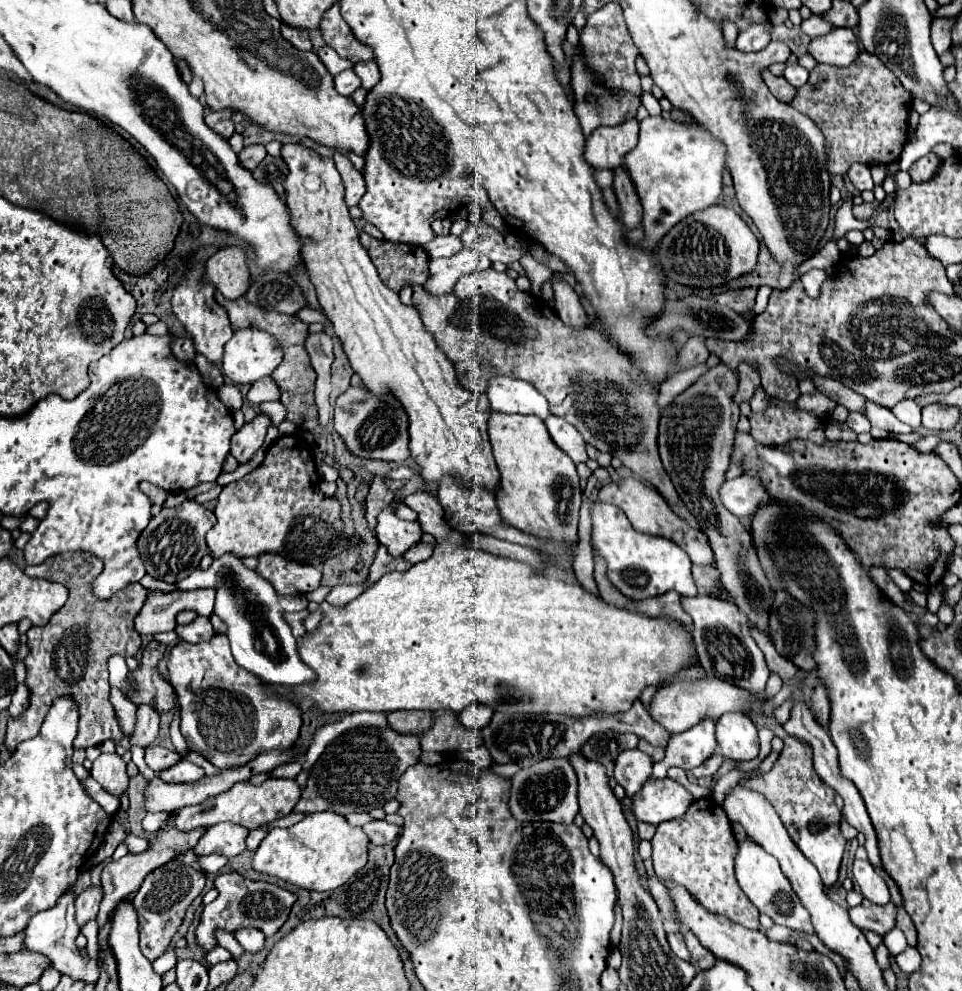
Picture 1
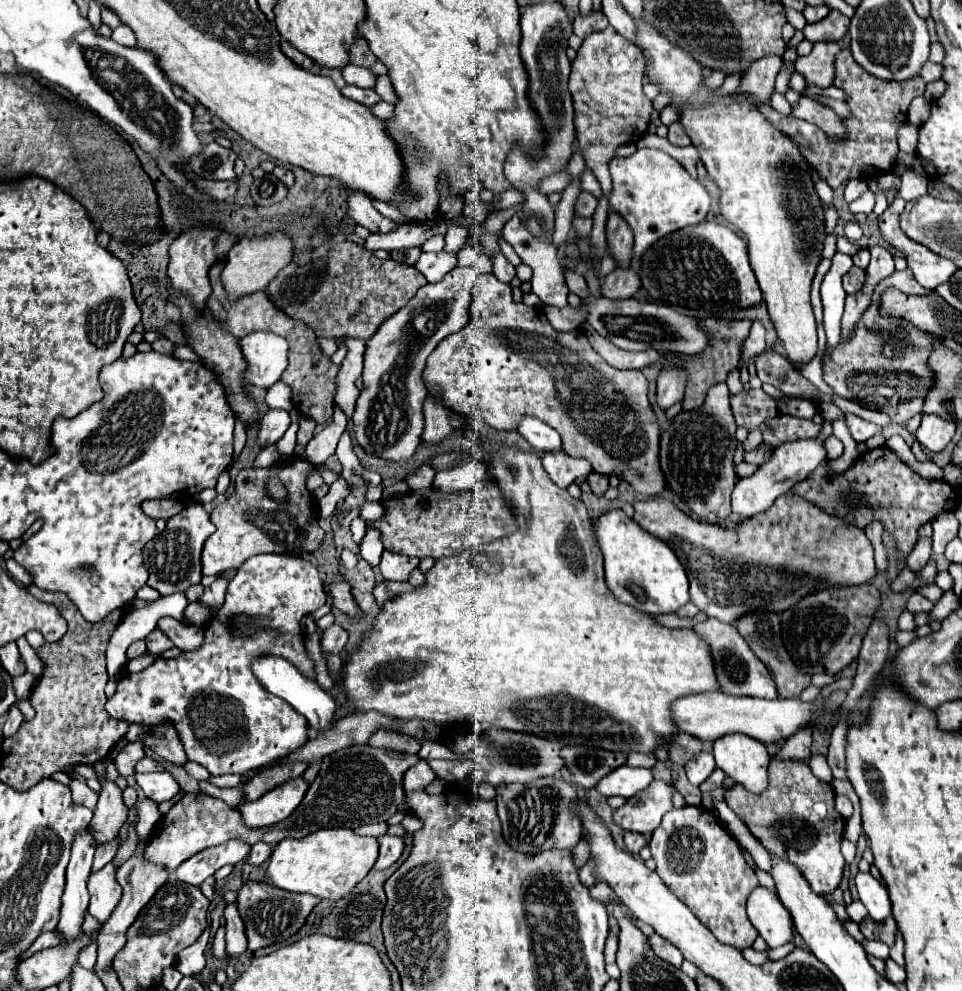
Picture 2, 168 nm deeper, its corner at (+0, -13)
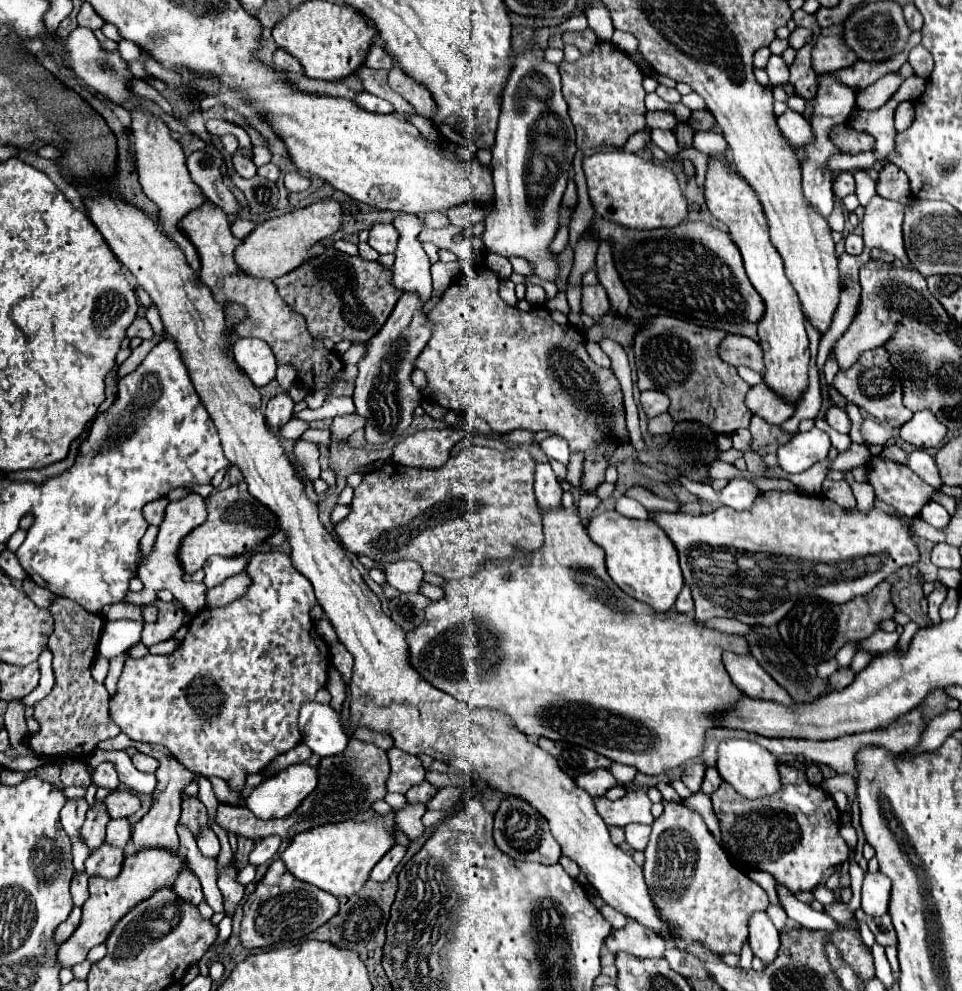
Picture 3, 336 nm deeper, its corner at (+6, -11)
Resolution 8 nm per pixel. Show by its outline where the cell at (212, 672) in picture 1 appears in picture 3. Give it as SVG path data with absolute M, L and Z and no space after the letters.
M277 550L253 554L249 564L247 564L247 574L253 578L253 584L249 586L245 596L233 600L227 606L203 608L205 612L197 612L193 616L191 624L189 624L187 636L179 642L175 652L165 654L165 656L147 654L143 658L131 658L129 656L125 660L125 666L123 666L123 672L121 672L119 684L117 684L117 694L111 698L111 718L123 730L123 734L127 734L135 742L149 742L149 744L165 746L187 770L191 770L191 772L199 770L195 774L201 774L201 776L219 776L235 792L243 792L245 790L247 774L257 774L257 772L265 770L279 754L285 754L287 750L295 748L301 742L301 732L297 728L299 708L305 702L314 701L317 691L325 688L327 682L329 682L329 676L327 676L327 670L329 670L329 646L317 634L317 630L313 626L313 620L309 616L309 610L317 604L311 582L293 568L291 558L287 554L277 552Z

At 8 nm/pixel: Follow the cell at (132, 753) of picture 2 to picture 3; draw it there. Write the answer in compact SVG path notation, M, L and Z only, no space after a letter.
M109 762L99 764L93 772L93 784L99 788L107 788L107 790L117 790L119 788L119 778L115 772L115 766L111 766Z

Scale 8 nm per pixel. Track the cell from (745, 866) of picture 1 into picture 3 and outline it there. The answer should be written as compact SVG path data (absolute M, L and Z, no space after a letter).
M755 912L749 920L749 946L753 956L771 964L779 950L779 932L765 912Z

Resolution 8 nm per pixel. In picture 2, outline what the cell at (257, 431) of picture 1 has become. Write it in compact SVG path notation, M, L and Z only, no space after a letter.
M269 410L259 420L259 430L257 430L255 444L263 446L263 448L269 446L269 444L275 444L285 434L289 424L291 424L289 412L285 412L285 410Z

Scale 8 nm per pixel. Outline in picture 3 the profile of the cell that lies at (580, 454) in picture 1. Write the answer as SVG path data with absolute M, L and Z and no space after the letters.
M539 463L535 470L535 498L537 506L543 512L543 508L557 508L561 506L561 486L557 482L555 472L551 470L551 464Z

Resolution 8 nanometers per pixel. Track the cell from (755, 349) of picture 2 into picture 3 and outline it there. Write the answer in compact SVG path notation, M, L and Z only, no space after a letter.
M746 366L737 367L737 372L739 372L739 376L741 376L747 384L751 384L751 386L755 386L755 384L763 382L763 378L761 378L761 374L759 374L759 372L755 372L755 370Z

